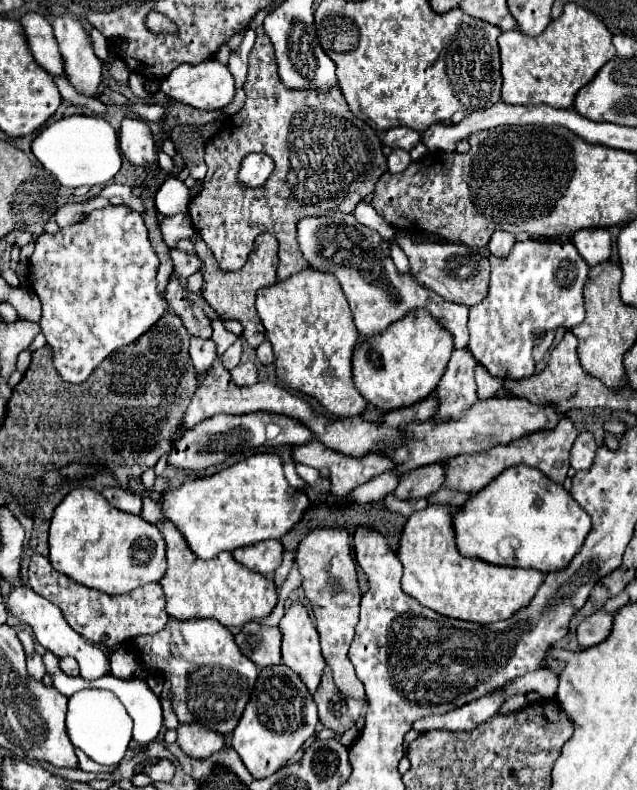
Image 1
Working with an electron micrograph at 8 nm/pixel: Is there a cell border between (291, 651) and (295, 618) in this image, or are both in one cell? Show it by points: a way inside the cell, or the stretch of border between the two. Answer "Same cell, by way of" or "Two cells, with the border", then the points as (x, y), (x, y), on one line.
Same cell, by way of (292, 635)

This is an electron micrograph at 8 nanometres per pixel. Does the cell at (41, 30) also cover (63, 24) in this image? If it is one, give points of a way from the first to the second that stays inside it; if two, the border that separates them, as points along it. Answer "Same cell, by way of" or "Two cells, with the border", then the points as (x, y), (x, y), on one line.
Two cells, with the border (50, 20), (53, 32), (55, 33), (55, 38), (58, 42), (60, 55), (62, 56), (64, 62), (64, 75)

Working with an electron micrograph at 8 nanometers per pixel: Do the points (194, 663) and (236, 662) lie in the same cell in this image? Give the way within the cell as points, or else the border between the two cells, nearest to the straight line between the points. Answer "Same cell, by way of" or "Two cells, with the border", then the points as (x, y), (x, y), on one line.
Same cell, by way of (215, 660)

